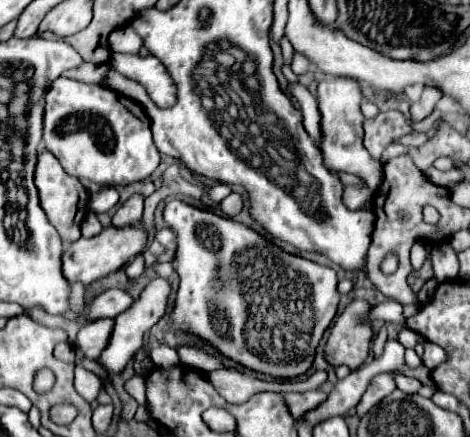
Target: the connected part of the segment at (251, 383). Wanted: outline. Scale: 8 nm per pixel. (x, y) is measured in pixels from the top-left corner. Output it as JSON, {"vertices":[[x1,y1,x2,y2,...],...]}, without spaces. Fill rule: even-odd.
{"vertices":[[215,370,207,372,207,380,213,384,213,388,223,394,223,398,231,404,241,404,247,402,253,394,271,390,271,392,281,392,281,390,295,390,295,392,305,392,319,388,328,378,326,371,315,372,307,382,279,382,273,378,265,378,259,374,249,374,241,370],[321,376,321,378,319,378]]}

